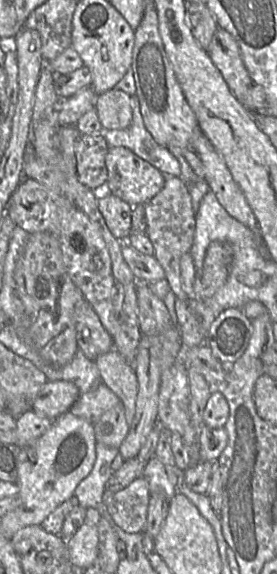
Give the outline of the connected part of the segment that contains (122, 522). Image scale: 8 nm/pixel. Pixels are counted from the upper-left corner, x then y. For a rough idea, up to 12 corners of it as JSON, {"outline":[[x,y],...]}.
{"outline":[[140,476],[106,502],[114,524],[145,531],[149,484]]}

